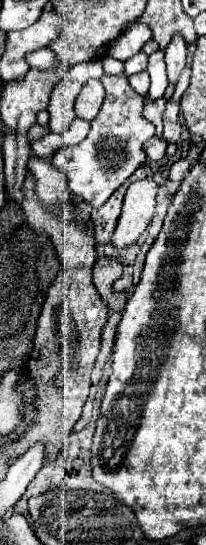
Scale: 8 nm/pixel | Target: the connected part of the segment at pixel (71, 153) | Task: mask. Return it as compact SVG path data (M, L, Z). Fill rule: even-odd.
M103 74L101 82L105 86L107 96L105 96L101 112L91 120L89 136L77 146L63 146L53 156L53 164L67 174L71 192L81 196L91 208L101 208L109 200L109 196L141 164L145 164L147 156L145 156L143 144L155 134L155 126L143 116L143 106L147 98L137 94L129 86L125 74L121 76Z

